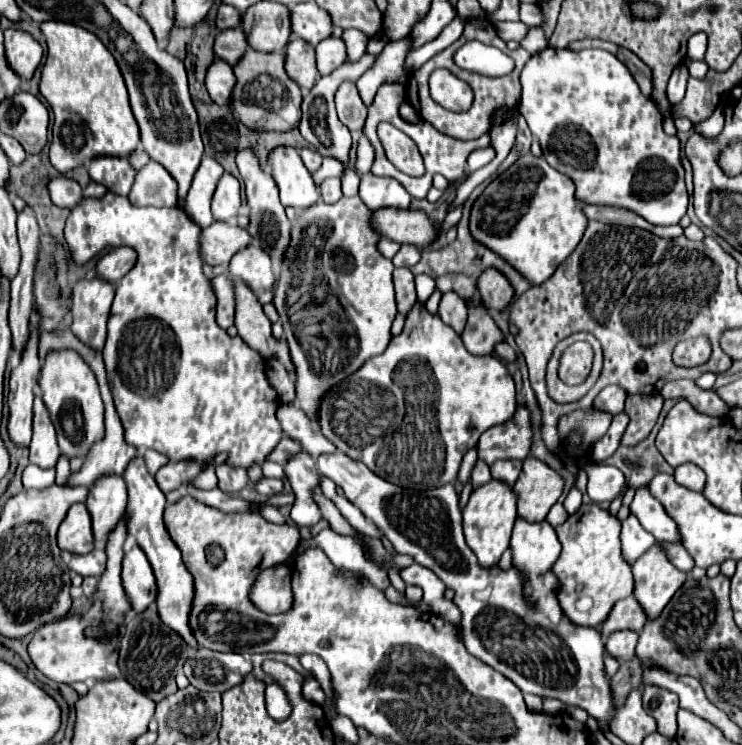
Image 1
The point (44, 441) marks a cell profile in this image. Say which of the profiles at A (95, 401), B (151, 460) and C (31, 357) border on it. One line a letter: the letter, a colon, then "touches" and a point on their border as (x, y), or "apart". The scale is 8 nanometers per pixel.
A: touches (53, 424)
B: apart
C: touches (32, 422)

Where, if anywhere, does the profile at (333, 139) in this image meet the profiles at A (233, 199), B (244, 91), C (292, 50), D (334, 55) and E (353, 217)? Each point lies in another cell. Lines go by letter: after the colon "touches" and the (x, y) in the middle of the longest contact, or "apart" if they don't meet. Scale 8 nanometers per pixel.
A: apart
B: touches (300, 109)
C: touches (314, 84)
D: touches (332, 70)
E: apart

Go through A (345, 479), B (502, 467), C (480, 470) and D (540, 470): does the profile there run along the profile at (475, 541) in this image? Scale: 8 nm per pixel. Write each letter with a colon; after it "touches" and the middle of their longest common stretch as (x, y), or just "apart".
A: touches (471, 548)
B: touches (502, 480)
C: touches (483, 483)
D: touches (517, 500)

